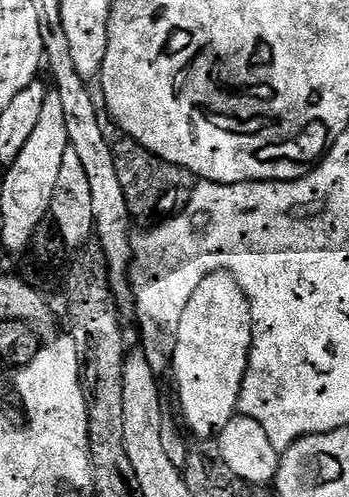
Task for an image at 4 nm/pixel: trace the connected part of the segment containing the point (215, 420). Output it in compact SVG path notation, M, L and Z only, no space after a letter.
M218 273L199 281L195 293L191 293L191 301L187 301L187 309L179 317L177 343L171 349L171 355L181 359L181 367L175 368L173 375L181 398L179 415L183 423L185 418L186 428L189 426L197 435L212 436L238 414L237 399L241 396L252 348L249 302L232 275Z

